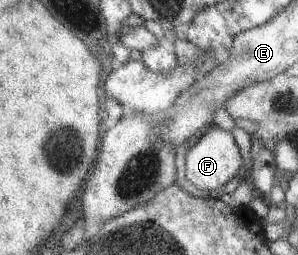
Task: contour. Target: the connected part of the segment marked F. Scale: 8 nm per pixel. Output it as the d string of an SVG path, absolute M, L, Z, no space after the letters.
M211 127L201 135L197 142L181 154L184 159L184 175L187 183L199 189L220 188L231 177L240 172L244 158L231 134L224 129Z

